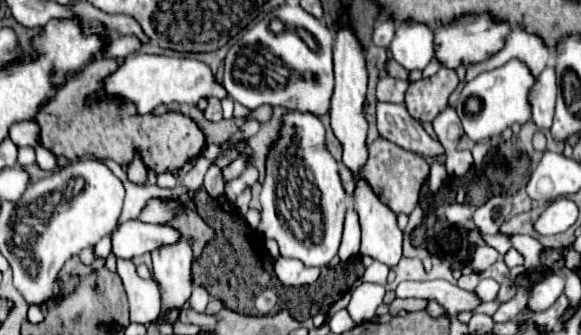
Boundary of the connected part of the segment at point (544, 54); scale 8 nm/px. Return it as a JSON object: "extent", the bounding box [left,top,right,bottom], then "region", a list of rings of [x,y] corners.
{"extent":[481,25,551,77],"region":[[[515,25],[509,35],[509,43],[505,43],[505,47],[501,49],[501,55],[495,55],[481,69],[491,71],[495,67],[505,65],[511,59],[519,59],[537,77],[545,69],[549,57],[551,57],[549,45],[539,35],[525,31],[521,25]]]}

